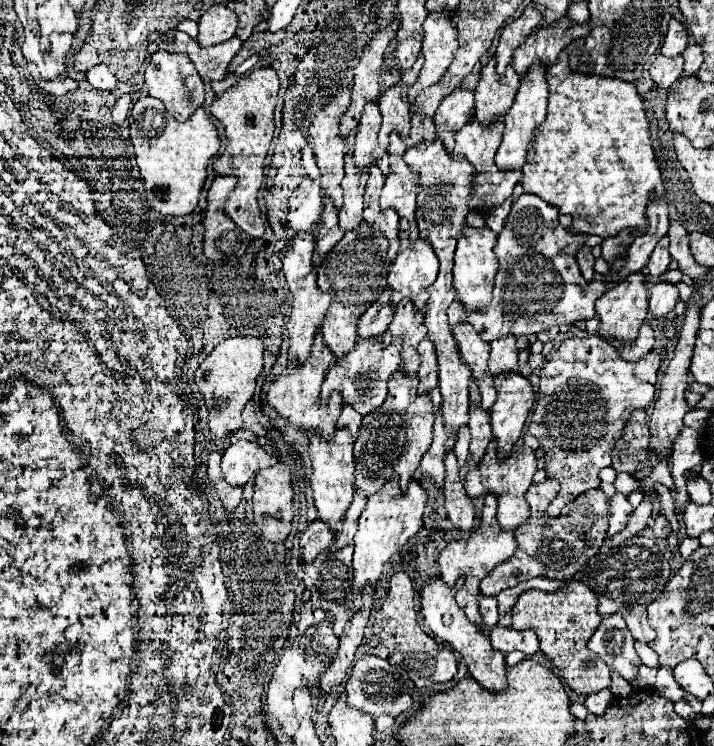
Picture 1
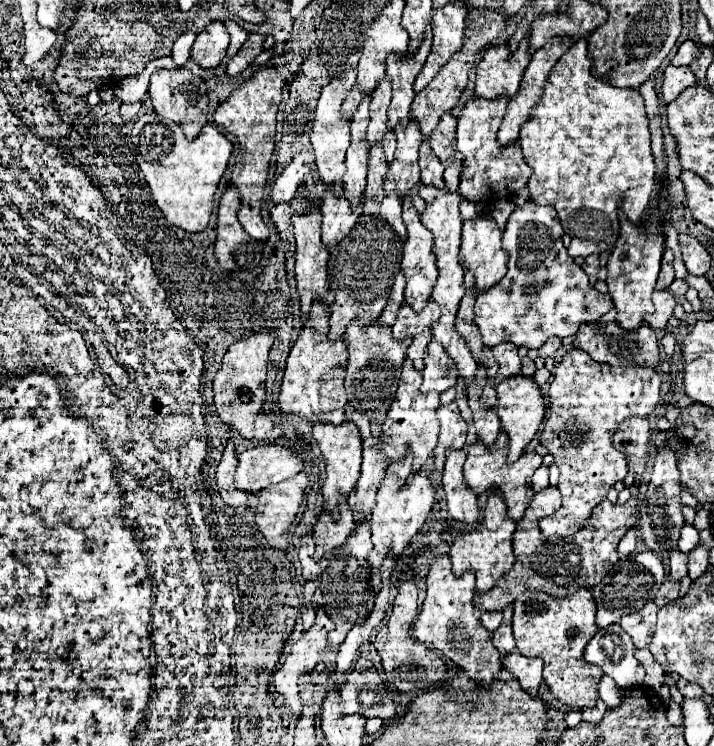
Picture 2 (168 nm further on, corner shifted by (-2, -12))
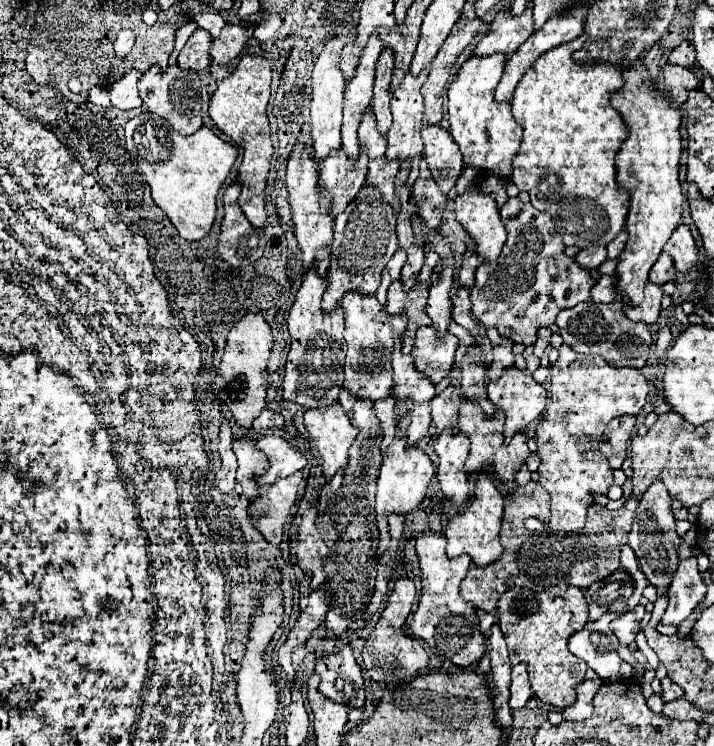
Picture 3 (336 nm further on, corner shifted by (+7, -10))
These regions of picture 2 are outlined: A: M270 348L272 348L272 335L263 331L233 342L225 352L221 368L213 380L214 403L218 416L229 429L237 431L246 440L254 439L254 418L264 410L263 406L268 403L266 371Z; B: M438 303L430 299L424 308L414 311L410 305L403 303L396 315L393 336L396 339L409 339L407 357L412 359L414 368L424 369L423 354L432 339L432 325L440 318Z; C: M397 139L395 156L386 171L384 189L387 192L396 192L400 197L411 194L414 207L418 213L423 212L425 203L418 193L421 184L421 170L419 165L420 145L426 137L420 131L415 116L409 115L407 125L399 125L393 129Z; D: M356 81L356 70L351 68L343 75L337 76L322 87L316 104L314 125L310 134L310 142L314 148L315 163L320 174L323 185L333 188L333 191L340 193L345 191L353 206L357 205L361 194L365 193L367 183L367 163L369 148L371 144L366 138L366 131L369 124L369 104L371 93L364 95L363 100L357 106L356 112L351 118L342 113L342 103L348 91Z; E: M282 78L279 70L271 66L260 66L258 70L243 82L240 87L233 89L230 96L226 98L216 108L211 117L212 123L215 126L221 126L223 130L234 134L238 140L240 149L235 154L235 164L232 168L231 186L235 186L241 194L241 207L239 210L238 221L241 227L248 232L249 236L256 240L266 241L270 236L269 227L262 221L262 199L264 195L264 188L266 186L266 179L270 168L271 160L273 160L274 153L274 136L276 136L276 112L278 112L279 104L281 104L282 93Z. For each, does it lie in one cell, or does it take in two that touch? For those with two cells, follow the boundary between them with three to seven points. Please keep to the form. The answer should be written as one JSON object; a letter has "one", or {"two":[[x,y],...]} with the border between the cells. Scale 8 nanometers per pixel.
{"A":"one","B":"one","C":"one","D":{"two":[[350,118],[350,142],[344,157],[344,173],[342,176],[343,190]]},"E":"one"}

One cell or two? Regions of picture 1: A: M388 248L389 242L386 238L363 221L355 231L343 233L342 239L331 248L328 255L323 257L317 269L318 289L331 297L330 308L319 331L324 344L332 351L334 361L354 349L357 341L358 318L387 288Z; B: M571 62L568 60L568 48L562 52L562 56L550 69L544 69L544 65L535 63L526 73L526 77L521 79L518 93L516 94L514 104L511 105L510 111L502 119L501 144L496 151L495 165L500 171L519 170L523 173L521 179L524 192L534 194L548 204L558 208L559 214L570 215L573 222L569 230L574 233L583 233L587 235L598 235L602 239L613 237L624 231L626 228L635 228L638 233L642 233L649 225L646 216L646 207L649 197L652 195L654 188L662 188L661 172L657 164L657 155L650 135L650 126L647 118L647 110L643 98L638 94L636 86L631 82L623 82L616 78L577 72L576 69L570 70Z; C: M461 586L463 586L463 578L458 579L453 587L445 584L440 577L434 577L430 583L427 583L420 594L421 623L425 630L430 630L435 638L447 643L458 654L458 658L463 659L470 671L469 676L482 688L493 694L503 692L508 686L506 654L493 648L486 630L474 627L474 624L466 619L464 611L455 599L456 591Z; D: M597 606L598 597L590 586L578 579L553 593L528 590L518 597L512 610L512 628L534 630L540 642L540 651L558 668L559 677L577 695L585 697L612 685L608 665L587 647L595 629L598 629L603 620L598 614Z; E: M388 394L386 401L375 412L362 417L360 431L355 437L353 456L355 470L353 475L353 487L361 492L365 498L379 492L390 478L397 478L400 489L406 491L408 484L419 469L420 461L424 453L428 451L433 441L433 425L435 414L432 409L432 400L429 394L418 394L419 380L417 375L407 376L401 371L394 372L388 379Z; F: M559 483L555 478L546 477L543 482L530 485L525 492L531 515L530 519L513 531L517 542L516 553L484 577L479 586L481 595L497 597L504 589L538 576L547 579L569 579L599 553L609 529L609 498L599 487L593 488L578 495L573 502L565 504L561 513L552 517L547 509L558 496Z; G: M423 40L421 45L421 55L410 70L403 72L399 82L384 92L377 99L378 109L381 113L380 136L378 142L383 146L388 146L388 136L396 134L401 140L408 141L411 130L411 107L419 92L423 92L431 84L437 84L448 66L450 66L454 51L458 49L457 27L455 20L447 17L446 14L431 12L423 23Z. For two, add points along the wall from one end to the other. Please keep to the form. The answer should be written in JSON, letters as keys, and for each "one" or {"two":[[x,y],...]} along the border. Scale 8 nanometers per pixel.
{"A":"one","B":{"two":[[547,69],[546,115],[535,131],[521,170]]},"C":"one","D":"one","E":"one","F":"one","G":{"two":[[421,54],[424,60],[423,63],[417,77],[407,90],[407,100],[411,106]]}}

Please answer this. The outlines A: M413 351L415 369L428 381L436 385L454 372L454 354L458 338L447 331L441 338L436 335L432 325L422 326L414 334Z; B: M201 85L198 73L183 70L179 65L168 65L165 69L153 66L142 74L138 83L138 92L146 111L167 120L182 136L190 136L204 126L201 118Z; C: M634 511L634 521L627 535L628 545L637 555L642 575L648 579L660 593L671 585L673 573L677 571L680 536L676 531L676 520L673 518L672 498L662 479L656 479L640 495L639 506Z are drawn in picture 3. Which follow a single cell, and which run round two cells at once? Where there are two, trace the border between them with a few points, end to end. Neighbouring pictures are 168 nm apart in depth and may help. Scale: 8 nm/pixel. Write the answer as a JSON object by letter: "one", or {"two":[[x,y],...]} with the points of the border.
{"A":"one","B":"one","C":"one"}

